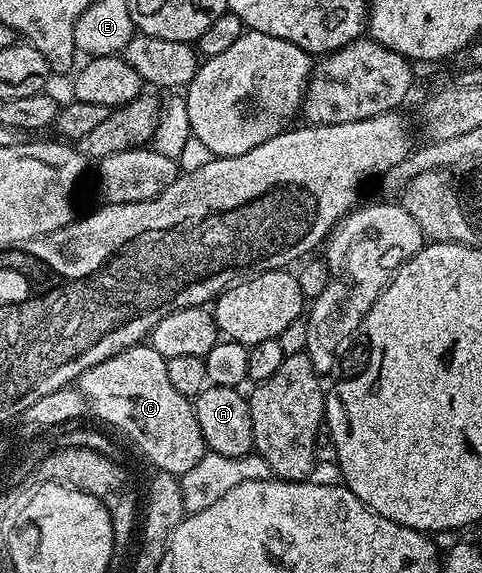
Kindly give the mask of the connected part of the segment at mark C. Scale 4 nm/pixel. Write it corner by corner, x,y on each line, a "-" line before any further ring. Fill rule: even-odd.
141,343
124,349
110,359
102,359
94,367
90,367
79,377
78,387
88,400
89,410
97,413
108,425
113,425
120,433
125,433
138,448
144,452
144,457
161,473
182,475
198,463
206,452
202,427
198,427
196,410
193,402
186,395
181,395
170,384
170,375
166,371
166,359
154,351
151,344

